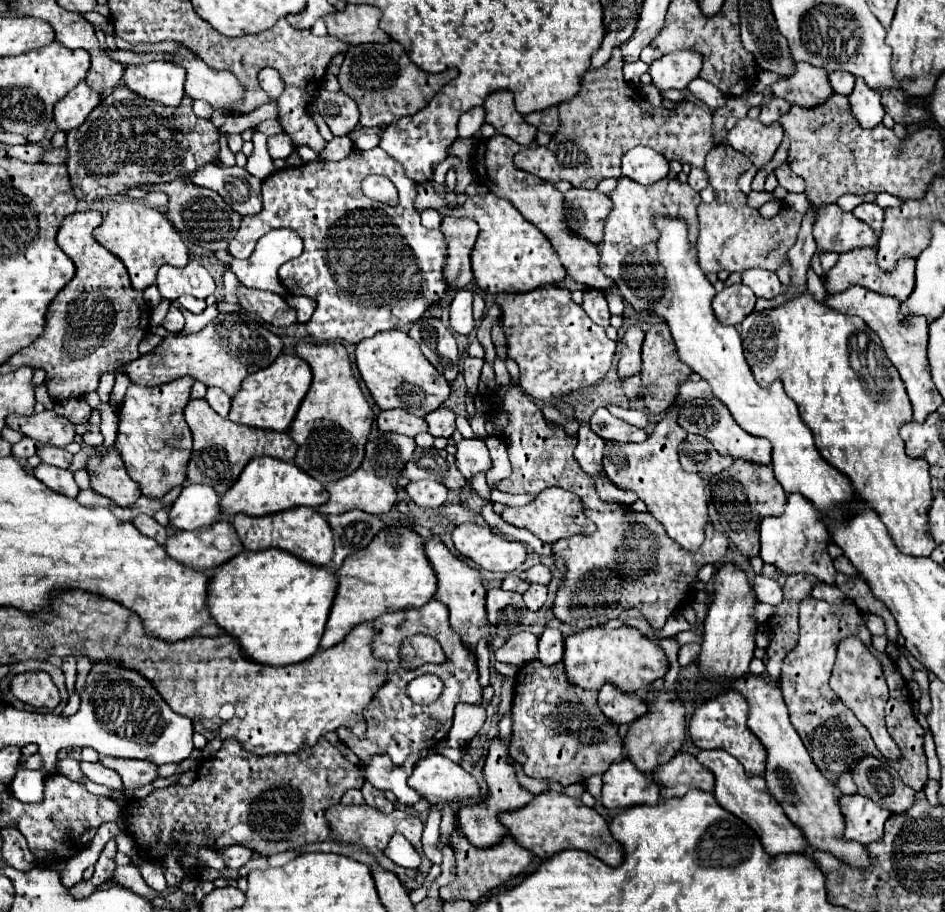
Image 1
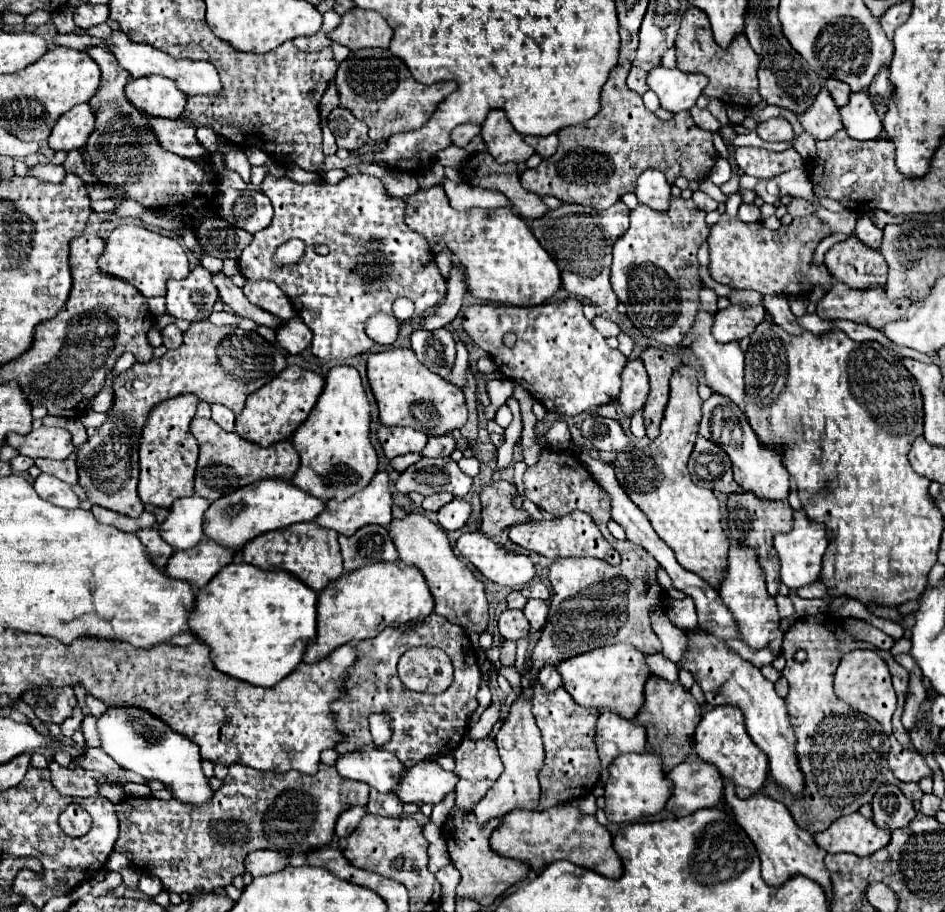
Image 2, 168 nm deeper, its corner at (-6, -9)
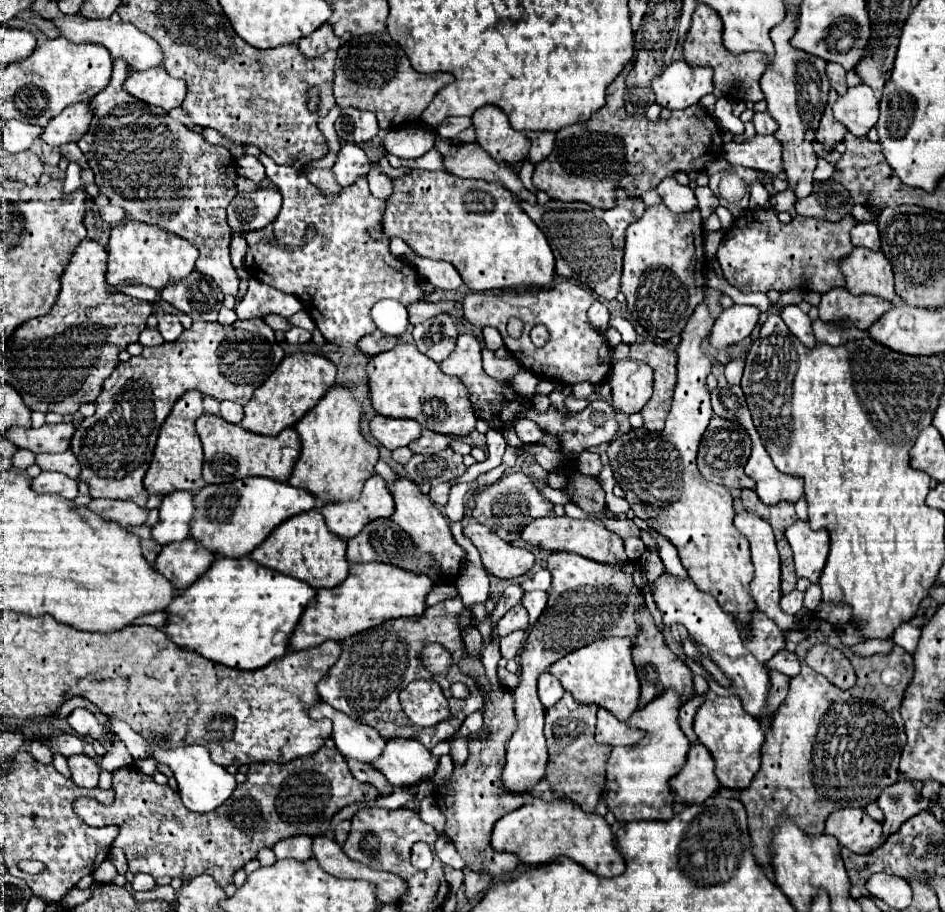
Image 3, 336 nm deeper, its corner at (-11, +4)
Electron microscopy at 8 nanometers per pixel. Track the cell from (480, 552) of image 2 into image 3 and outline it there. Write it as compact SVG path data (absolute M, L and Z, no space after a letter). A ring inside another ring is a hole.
M481 523L467 525L463 533L479 549L485 569L489 573L493 573L495 577L501 577L501 579L519 577L519 575L531 571L535 565L535 557L529 549L515 547L515 545L503 541L501 537L491 533L491 529L487 529Z

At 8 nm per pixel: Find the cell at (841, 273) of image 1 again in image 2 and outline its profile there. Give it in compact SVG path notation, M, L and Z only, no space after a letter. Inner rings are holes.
M834 282L832 290L818 302L816 314L818 314L822 320L852 320L852 322L868 324L870 328L880 330L884 324L894 322L894 320L900 320L900 318L906 314L908 306L910 306L910 302L908 302L906 298L904 298L904 300L894 300L894 302L888 300L882 288L852 290L852 288L848 288L846 284L842 284L842 282Z

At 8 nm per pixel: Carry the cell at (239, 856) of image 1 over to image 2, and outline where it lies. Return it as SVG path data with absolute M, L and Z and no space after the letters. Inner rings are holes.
M256 850L248 854L246 858L246 872L252 876L262 876L262 874L272 874L288 866L288 856L282 856L272 850Z

